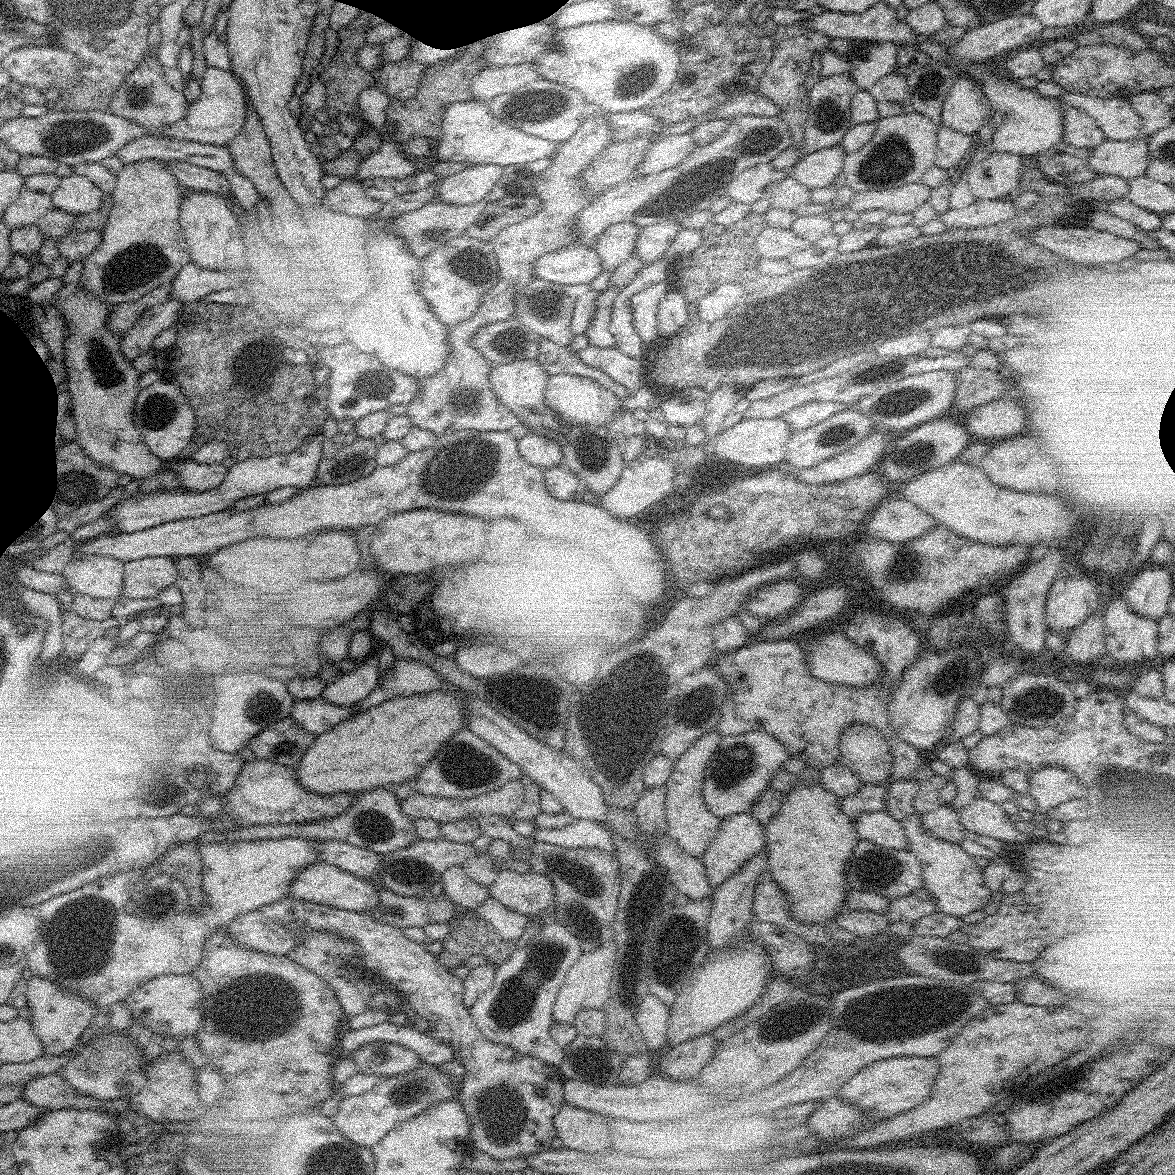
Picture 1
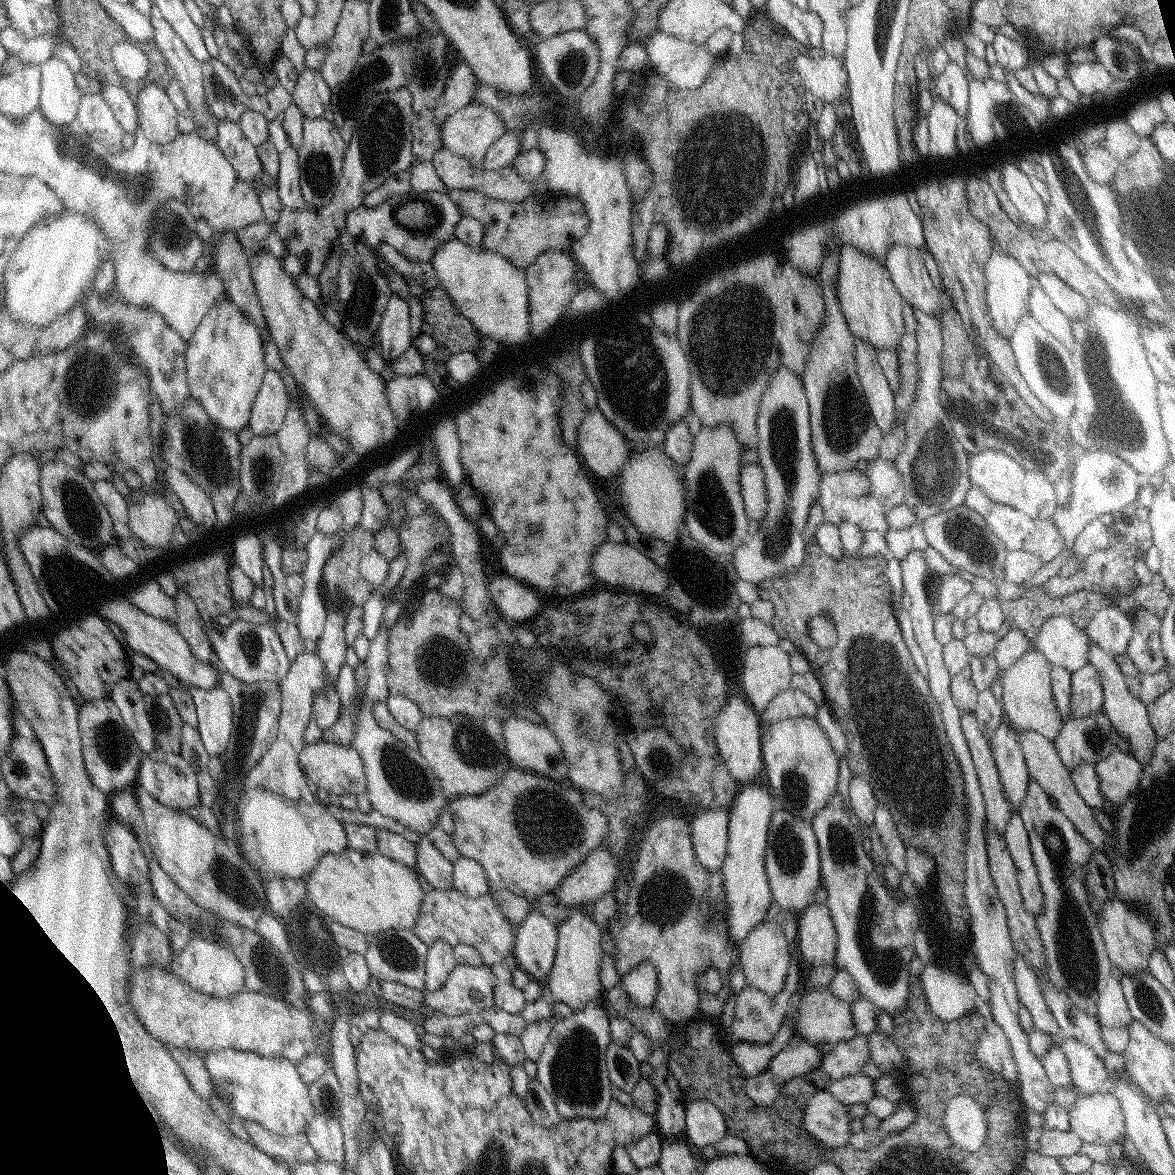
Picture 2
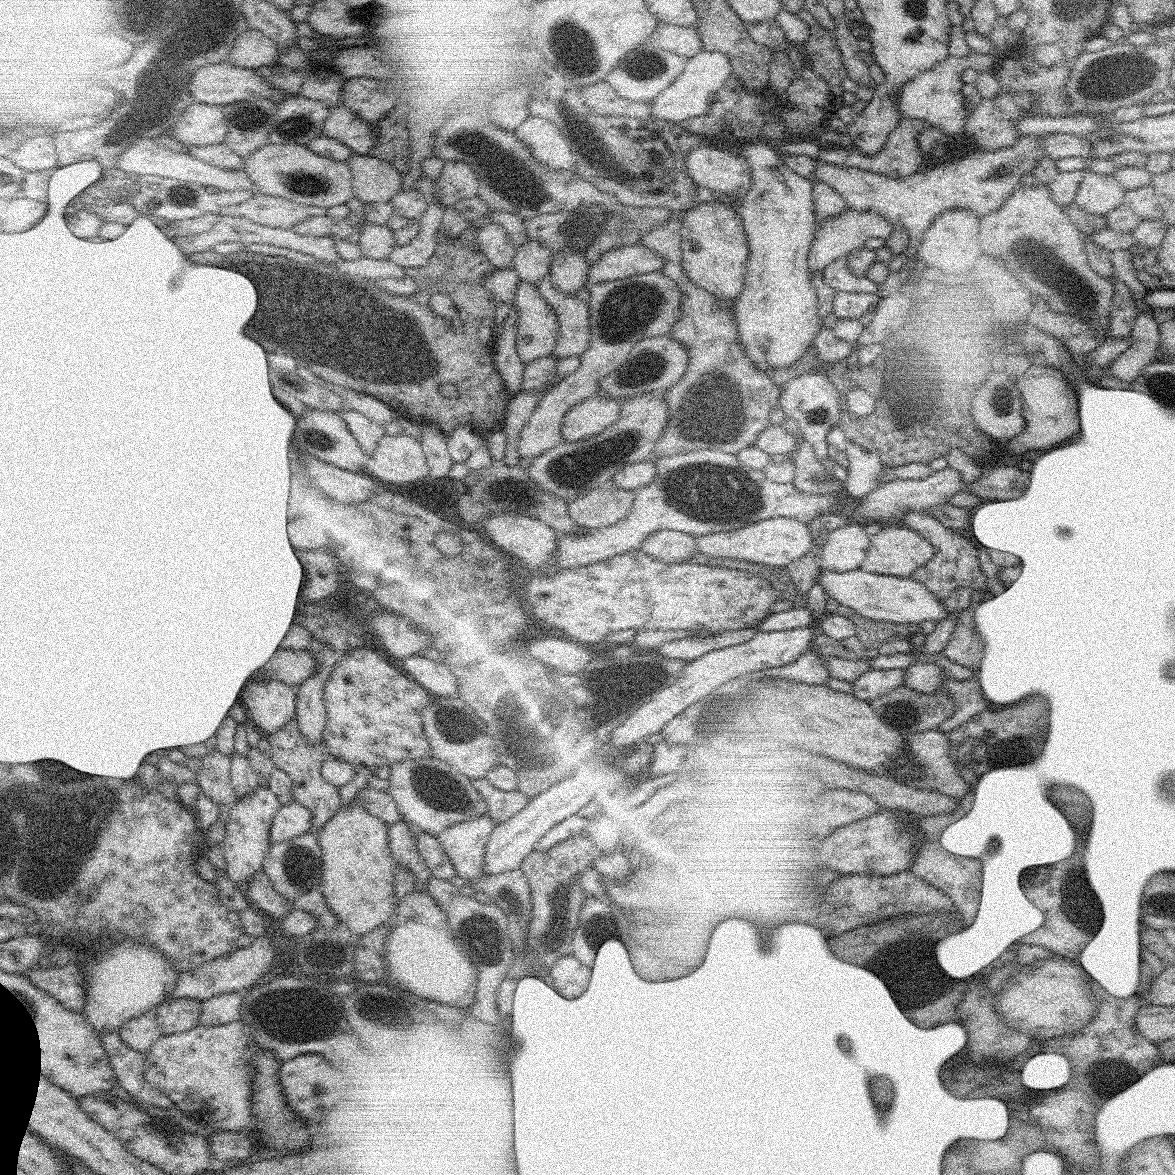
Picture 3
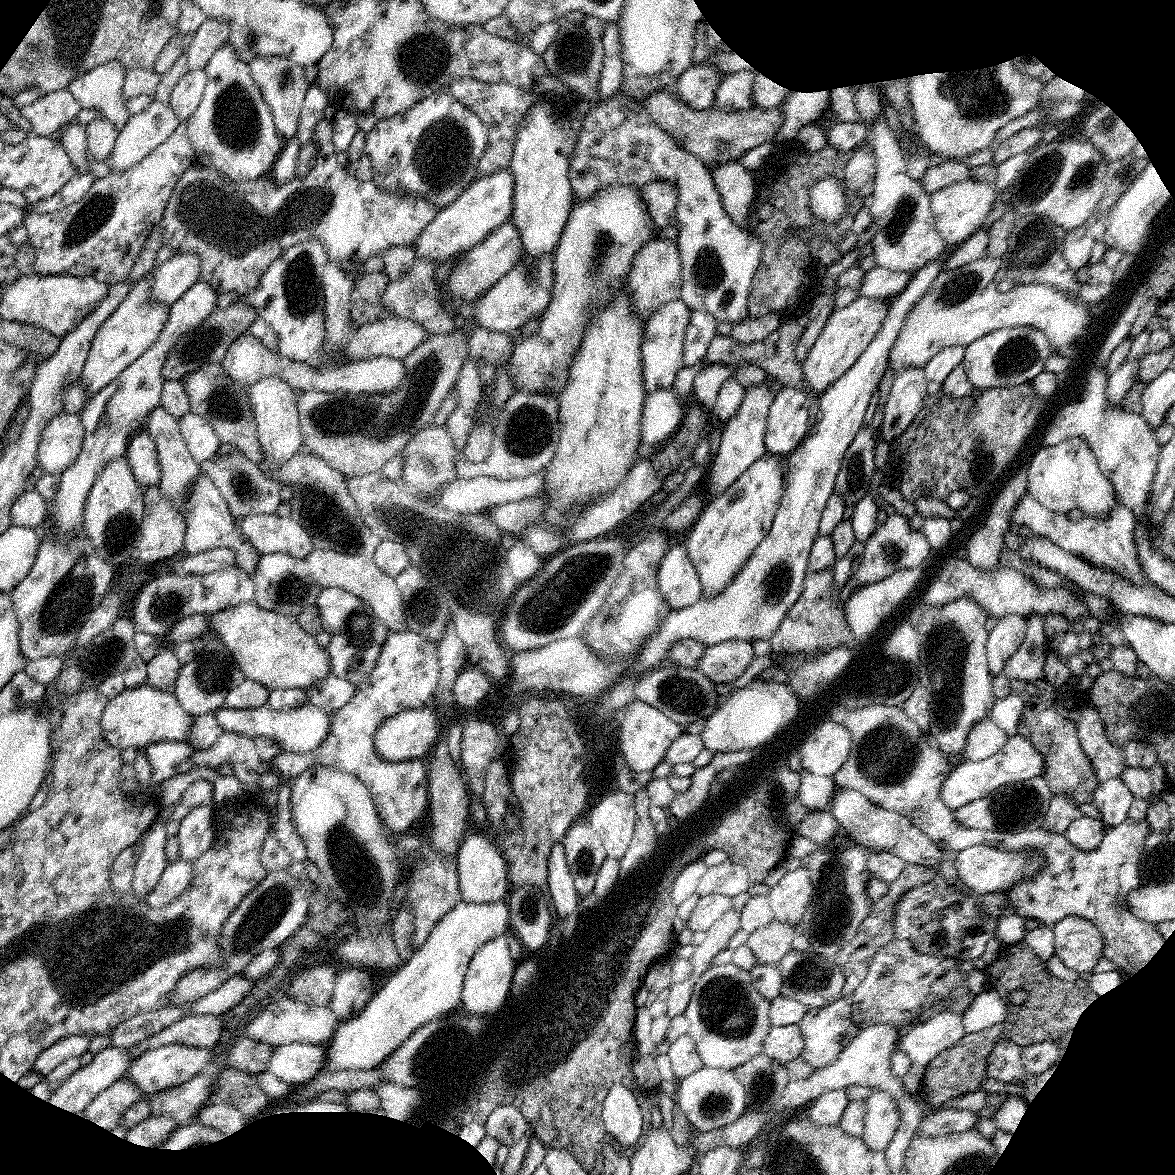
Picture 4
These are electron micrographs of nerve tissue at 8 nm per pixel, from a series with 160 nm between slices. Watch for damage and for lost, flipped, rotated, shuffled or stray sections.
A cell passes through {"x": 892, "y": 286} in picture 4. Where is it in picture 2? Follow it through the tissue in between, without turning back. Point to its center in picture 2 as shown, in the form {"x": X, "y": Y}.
{"x": 413, "y": 222}

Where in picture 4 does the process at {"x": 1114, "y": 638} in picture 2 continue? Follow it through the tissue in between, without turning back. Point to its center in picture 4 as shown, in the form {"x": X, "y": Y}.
{"x": 813, "y": 980}

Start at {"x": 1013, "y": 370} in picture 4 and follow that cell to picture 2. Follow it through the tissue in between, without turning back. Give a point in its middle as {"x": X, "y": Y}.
{"x": 684, "y": 65}

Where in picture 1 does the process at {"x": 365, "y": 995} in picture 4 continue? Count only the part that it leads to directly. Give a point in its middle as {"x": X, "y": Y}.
{"x": 1066, "y": 605}

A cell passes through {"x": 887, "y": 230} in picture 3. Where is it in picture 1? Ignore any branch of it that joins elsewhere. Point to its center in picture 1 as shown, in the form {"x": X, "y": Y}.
{"x": 251, "y": 155}

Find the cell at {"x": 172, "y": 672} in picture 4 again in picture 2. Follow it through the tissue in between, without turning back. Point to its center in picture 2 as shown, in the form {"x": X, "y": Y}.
{"x": 399, "y": 994}

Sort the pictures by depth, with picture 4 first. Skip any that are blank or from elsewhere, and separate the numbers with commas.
4, 1, 3, 2

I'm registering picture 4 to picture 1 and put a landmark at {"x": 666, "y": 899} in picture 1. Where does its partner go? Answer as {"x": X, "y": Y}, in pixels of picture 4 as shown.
{"x": 287, "y": 504}

